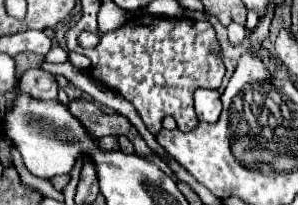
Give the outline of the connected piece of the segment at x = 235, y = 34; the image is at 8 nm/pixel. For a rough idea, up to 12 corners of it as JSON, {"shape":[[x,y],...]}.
{"shape":[[239,24],[227,28],[233,46],[245,40],[245,28]]}

